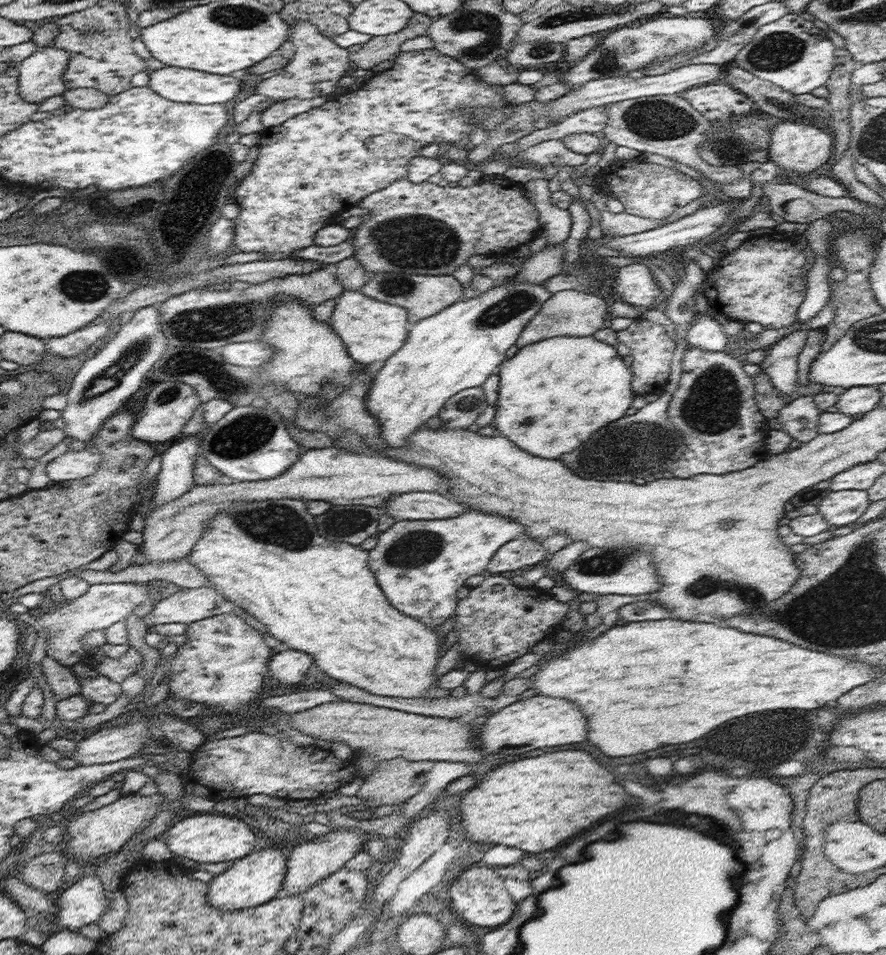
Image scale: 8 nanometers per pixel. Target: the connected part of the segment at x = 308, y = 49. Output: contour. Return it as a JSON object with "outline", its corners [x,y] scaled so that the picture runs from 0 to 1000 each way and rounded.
{"outline":[[[335,19],[327,32],[327,41],[334,49],[333,58],[326,63],[326,67],[318,71],[314,80],[307,80],[307,82],[293,86],[288,93],[288,97],[299,98],[304,103],[312,103],[314,106],[323,103],[352,103],[372,99],[379,94],[380,89],[393,85],[392,75],[395,73],[395,55],[391,50],[381,48],[375,41],[359,34],[357,27],[349,21],[337,21]]]}

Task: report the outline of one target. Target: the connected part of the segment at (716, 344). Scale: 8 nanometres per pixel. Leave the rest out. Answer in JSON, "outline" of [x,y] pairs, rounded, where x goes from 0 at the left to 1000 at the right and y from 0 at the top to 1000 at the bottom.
{"outline":[[[802,326],[786,329],[784,337],[775,349],[777,362],[783,361],[798,368],[817,368],[825,362],[825,354],[816,347],[816,340],[804,334]]]}

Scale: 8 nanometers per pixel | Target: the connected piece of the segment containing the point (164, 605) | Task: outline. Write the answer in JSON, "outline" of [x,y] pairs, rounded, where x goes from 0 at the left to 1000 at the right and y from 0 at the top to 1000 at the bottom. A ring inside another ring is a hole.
{"outline":[[[239,613],[205,617],[190,626],[181,627],[173,637],[172,642],[159,647],[167,655],[192,651],[207,651],[213,654],[229,647],[260,641],[272,646],[289,661],[301,662],[296,651],[253,626]]]}

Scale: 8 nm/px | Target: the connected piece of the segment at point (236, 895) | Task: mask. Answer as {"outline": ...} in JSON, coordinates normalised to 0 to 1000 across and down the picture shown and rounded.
{"outline":[[[313,886],[284,892],[275,898],[266,899],[262,908],[243,916],[237,924],[235,948],[251,955],[263,952],[280,953],[287,949],[298,948],[317,934],[323,912],[324,899]]]}

